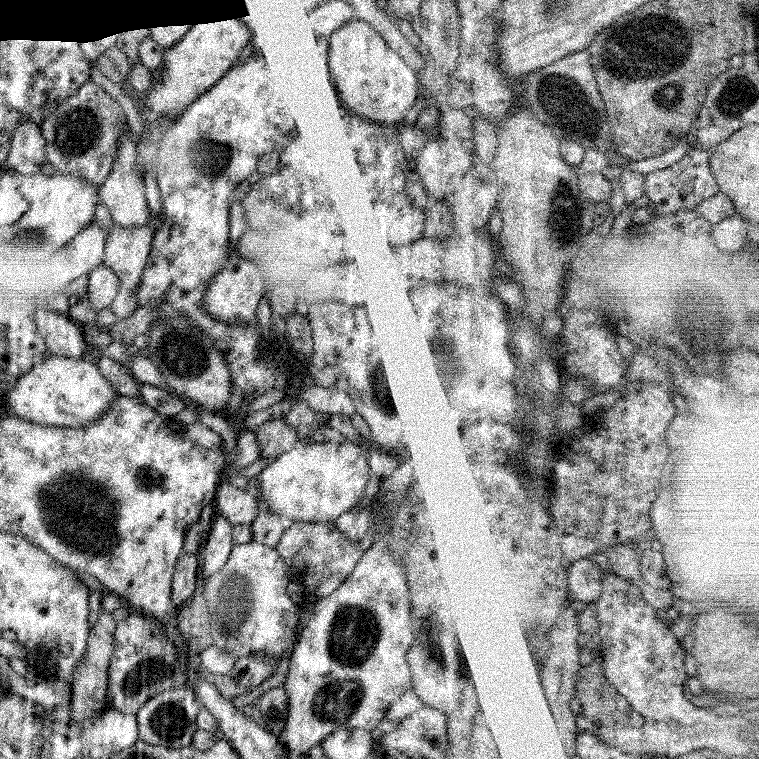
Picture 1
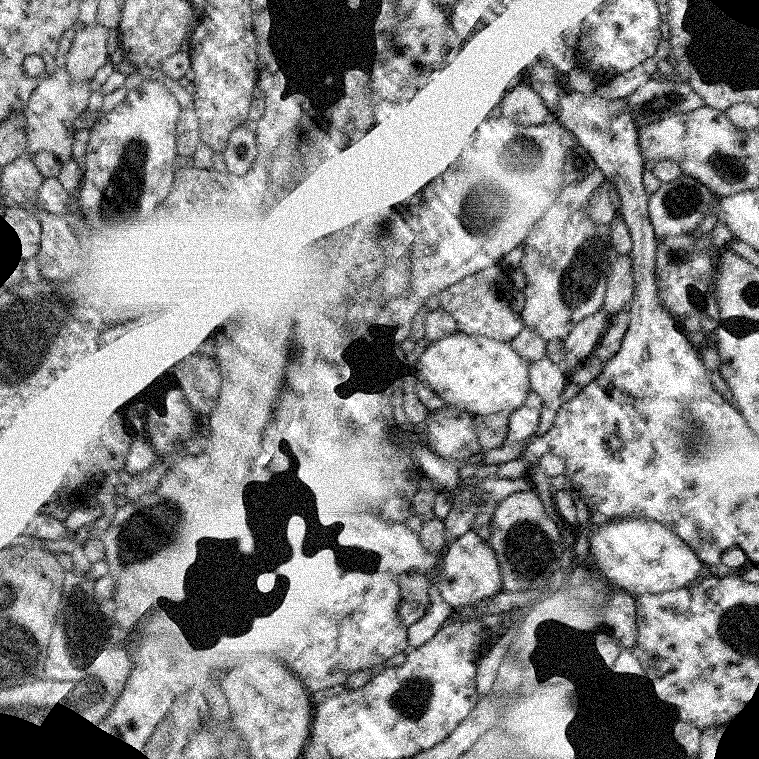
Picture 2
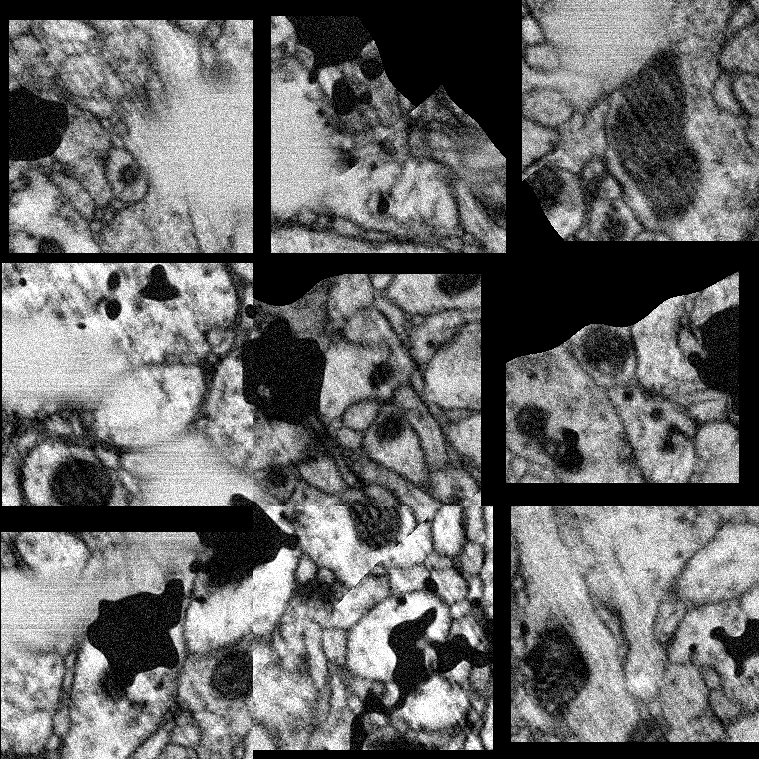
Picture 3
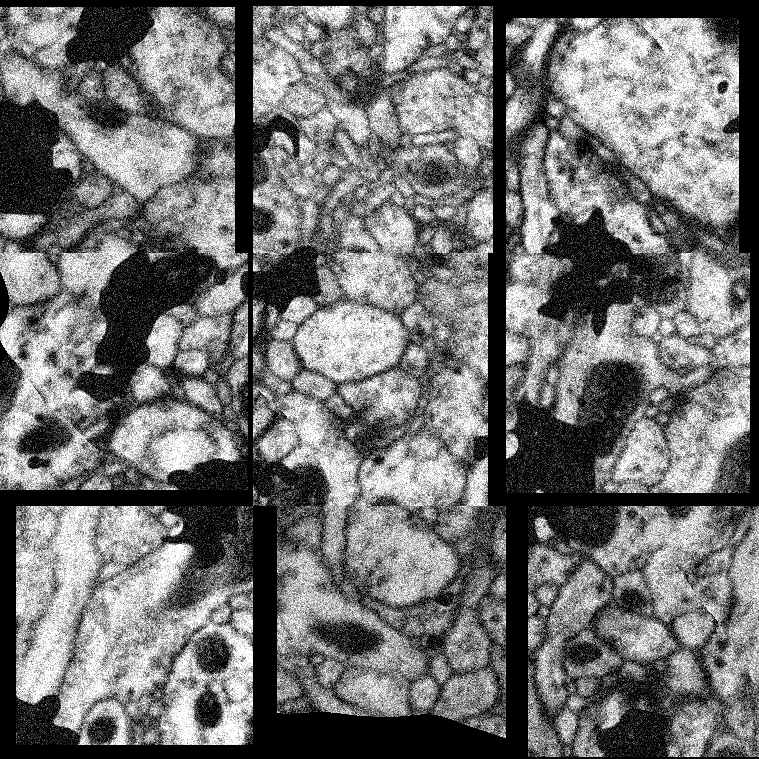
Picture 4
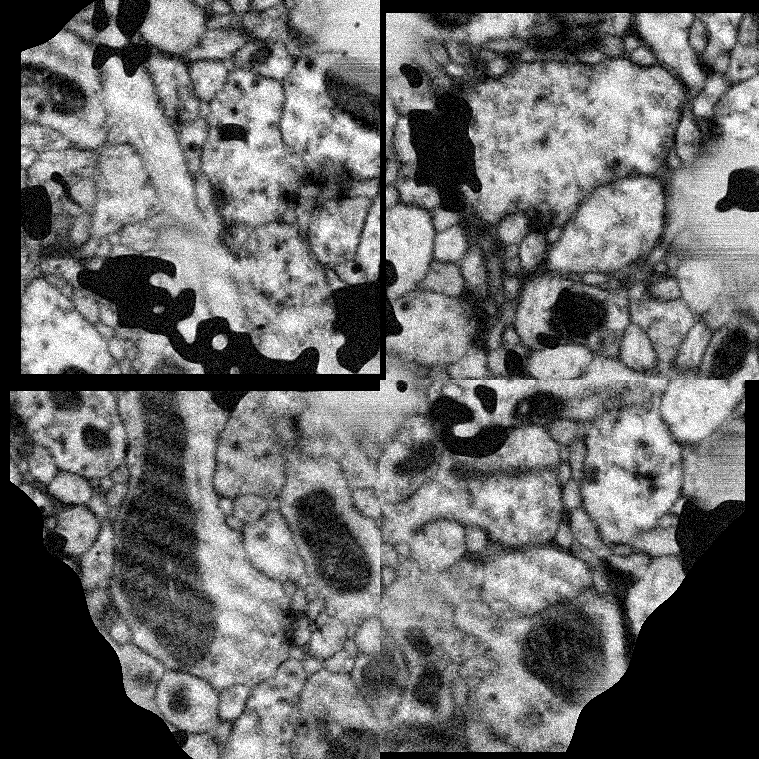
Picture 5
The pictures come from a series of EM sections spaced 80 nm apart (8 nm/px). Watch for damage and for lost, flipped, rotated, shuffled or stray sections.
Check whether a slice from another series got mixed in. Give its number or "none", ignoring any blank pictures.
none

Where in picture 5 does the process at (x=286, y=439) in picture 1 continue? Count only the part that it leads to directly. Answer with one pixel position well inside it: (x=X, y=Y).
(x=447, y=278)

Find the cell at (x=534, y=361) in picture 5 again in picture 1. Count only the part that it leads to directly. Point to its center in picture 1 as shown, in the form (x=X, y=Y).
(x=234, y=292)

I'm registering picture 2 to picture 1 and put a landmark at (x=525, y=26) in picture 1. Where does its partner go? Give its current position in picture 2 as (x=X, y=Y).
(x=104, y=690)

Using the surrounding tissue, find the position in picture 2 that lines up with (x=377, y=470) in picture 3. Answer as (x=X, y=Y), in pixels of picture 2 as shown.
(x=641, y=219)

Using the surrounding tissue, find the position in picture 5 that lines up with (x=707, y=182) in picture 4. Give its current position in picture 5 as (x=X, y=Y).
(x=482, y=108)

